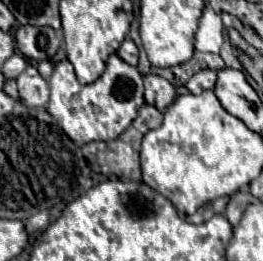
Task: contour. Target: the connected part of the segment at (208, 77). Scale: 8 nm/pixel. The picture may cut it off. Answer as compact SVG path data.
M204 69L204 71L198 71L188 83L186 83L186 89L194 95L200 95L202 91L206 89L214 89L216 85L216 71L212 69Z

